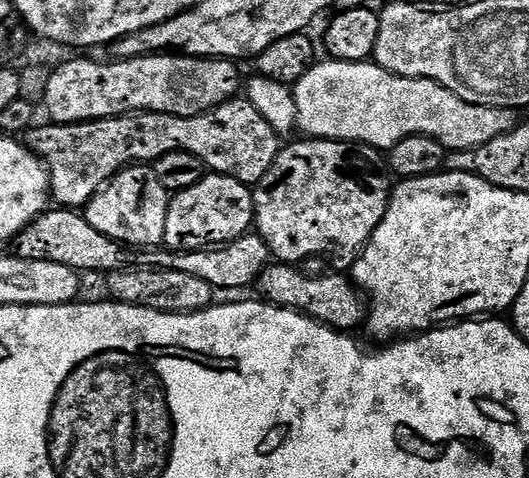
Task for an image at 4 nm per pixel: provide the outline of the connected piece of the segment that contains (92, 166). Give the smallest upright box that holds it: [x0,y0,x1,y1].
[27,96,282,208]

